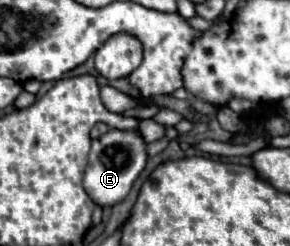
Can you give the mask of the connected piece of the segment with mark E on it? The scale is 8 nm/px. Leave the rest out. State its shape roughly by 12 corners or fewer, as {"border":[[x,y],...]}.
{"border":[[111,128],[91,144],[83,188],[111,208],[145,170],[141,132]]}

